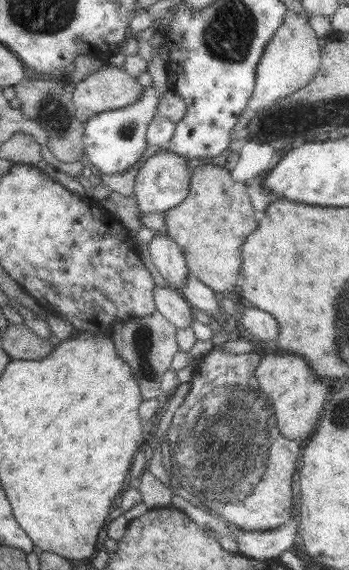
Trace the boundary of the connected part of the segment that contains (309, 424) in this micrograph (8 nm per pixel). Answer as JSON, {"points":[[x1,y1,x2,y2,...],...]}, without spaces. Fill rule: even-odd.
{"points":[[287,352,264,353,255,369,255,378,273,402,276,426,283,437,300,443,309,438,309,434,316,430,317,420,330,394,303,357]]}

